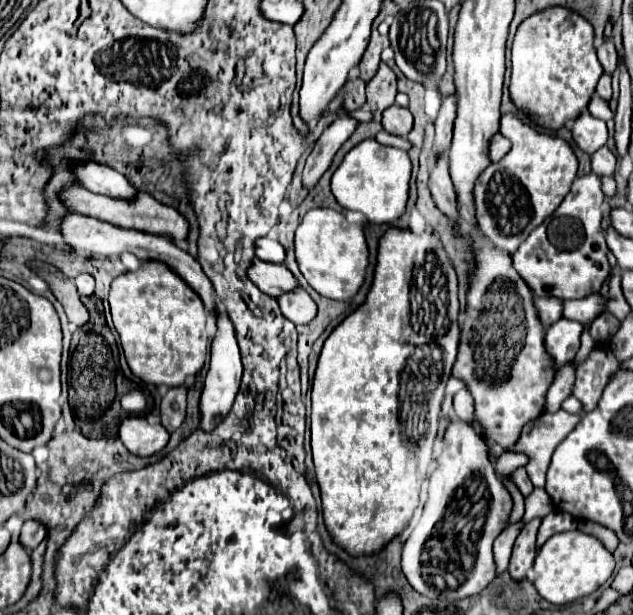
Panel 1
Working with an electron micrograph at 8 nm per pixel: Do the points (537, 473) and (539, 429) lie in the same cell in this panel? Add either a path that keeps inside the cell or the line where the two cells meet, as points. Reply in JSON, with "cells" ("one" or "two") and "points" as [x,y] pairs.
{"cells":"one","points":[[545,450]]}

